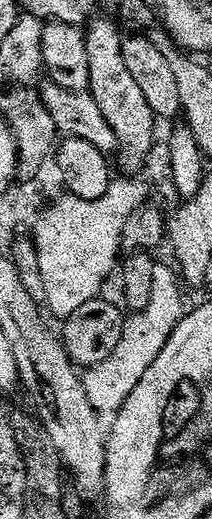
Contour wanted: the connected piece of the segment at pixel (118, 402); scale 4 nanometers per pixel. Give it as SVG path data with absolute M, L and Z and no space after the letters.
M163 264L156 266L152 298L148 301L146 310L142 313L131 313L125 319L123 338L117 344L116 350L103 363L96 364L82 374L88 404L92 404L92 408L100 416L113 416L120 408L124 408L128 396L132 396L132 388L136 388L136 384L144 380L144 372L152 368L156 356L160 356L164 344L168 344L172 332L184 317L184 309L182 310L184 286L179 275L171 270Z

